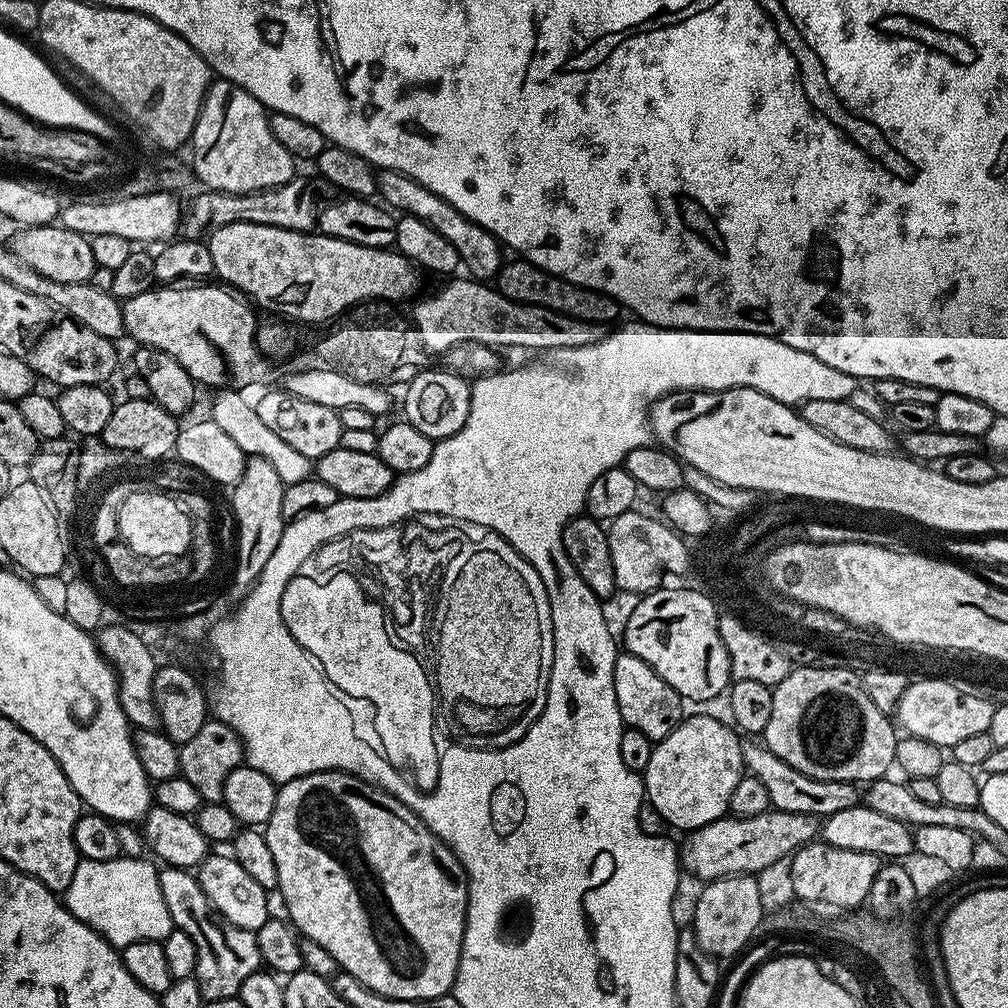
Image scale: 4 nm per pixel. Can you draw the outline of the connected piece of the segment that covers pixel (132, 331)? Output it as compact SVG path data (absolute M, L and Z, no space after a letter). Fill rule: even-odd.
M157 286L146 294L138 294L138 298L123 301L125 333L132 335L137 345L157 348L182 362L197 385L213 384L216 390L248 390L251 384L262 383L268 376L270 360L258 343L258 320L256 324L253 309L227 287L200 287L204 286Z

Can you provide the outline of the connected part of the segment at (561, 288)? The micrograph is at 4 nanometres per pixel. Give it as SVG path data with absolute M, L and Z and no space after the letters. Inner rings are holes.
M512 258L505 263L498 273L498 291L506 298L510 298L519 304L530 306L542 306L546 310L557 311L558 314L568 315L570 318L580 319L582 322L590 322L611 325L611 320L616 320L622 315L620 303L610 294L596 292L592 288L583 288L569 280L563 280L561 276L550 274L538 266L534 266L529 260Z

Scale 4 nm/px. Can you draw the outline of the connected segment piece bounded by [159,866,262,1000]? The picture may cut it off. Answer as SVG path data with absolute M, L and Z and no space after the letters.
M164 866L159 873L162 898L166 898L173 928L190 934L190 938L194 938L194 946L198 946L194 979L199 982L205 1000L239 996L242 982L262 968L256 933L242 930L242 926L234 926L223 919L206 898L199 879L189 869Z

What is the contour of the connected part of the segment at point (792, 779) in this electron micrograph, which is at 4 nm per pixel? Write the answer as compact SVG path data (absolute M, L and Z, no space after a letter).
M756 744L744 748L744 767L747 775L758 778L758 782L766 786L769 805L775 811L827 818L830 814L838 814L838 810L857 807L858 792L852 789L855 787L849 781L810 778L802 774L802 770L786 766L786 762L782 762L782 758L778 758L769 748Z

